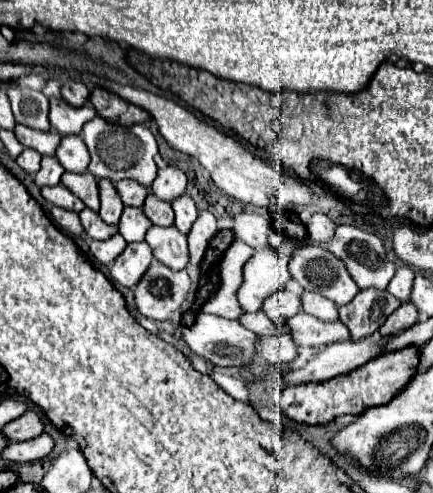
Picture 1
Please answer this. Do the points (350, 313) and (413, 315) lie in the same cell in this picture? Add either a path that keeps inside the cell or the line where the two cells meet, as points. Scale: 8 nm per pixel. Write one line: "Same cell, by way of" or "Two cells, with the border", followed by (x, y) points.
Two cells, with the border (378, 332), (379, 328), (387, 321), (387, 318), (402, 303)

